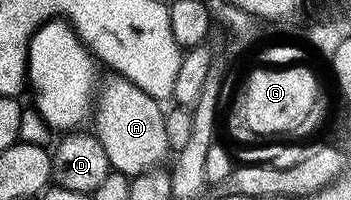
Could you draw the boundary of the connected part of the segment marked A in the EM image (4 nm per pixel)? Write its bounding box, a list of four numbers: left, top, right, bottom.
[92,76,171,179]

